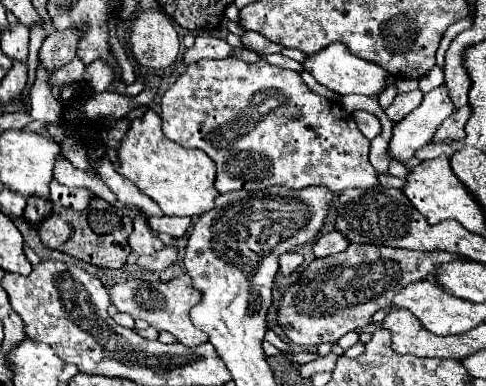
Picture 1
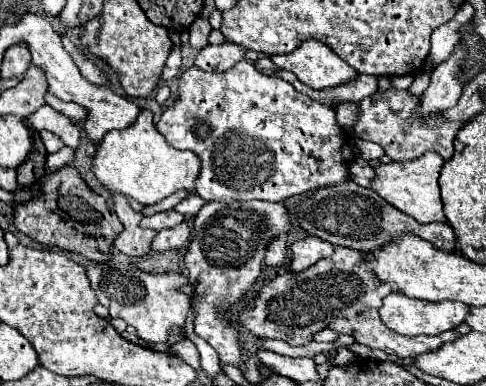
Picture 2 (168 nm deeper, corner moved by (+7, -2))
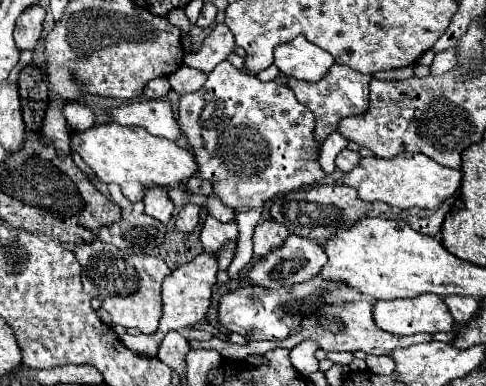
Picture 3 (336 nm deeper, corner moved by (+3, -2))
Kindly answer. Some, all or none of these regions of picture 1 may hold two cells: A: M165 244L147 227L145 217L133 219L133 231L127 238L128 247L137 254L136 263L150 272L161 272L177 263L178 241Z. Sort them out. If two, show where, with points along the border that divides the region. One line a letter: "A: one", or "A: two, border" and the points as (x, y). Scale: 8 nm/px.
A: two, border (164, 245), (151, 254), (140, 254), (137, 256)

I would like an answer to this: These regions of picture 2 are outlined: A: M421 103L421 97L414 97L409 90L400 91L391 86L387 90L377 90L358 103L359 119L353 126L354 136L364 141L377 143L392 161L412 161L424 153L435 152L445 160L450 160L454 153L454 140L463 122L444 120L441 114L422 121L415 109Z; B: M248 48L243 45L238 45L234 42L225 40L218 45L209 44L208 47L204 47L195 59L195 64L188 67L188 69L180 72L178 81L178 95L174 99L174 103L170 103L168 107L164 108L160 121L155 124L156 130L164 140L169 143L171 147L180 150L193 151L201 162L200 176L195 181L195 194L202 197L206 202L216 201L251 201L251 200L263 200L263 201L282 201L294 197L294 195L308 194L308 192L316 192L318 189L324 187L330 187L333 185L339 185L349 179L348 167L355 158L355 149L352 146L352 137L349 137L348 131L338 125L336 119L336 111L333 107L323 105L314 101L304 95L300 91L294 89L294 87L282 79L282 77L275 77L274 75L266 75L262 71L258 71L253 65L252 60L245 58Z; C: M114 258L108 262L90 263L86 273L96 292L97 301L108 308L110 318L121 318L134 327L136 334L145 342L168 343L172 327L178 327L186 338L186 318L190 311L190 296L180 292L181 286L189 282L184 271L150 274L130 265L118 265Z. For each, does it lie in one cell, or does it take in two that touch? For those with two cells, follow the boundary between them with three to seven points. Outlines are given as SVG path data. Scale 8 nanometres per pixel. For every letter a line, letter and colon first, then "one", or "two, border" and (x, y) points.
A: one
B: two, border (245, 58), (223, 71), (204, 71), (194, 64)
C: one

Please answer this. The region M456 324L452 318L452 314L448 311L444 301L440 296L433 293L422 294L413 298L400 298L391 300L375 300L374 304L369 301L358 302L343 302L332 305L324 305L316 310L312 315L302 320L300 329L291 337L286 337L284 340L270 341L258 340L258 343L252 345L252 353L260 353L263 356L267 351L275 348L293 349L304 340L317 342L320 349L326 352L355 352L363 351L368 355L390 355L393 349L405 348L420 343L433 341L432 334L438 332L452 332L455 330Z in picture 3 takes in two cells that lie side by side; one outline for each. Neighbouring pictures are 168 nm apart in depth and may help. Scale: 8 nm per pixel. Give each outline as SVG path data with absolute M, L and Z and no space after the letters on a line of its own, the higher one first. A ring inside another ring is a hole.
M433 293L422 294L413 298L391 300L375 300L373 304L374 323L382 331L401 336L420 333L434 334L438 332L452 332L456 328L452 314L448 311L440 296Z
M369 301L343 302L332 305L324 305L316 310L312 315L302 320L300 329L291 337L284 340L270 341L258 340L258 343L252 345L252 353L260 353L263 356L267 351L275 348L293 349L304 340L317 342L320 349L326 352L355 352L363 351L368 355L390 355L393 349L405 348L420 343L433 341L432 334L420 333L408 336L394 335L382 331L376 326L373 317L373 304Z

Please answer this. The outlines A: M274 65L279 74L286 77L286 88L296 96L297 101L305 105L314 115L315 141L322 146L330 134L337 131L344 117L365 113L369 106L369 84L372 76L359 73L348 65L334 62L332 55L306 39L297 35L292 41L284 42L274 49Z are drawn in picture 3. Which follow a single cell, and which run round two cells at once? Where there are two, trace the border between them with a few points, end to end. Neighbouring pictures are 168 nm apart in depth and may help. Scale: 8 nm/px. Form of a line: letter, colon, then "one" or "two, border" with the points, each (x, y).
A: two, border (335, 64), (318, 80), (312, 81), (304, 81), (281, 71), (279, 72)

